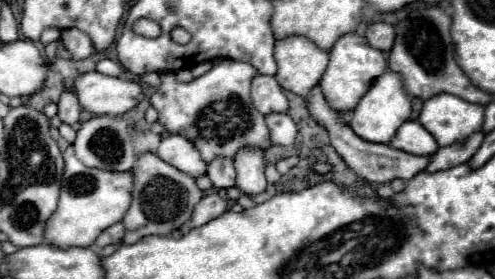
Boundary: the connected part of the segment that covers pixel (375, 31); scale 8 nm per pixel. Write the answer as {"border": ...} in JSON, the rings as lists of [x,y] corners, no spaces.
{"border":[[[377,22],[377,24],[369,24],[367,32],[365,32],[367,42],[377,48],[377,50],[391,50],[393,48],[393,38],[395,38],[395,28],[391,24],[385,22]]]}

